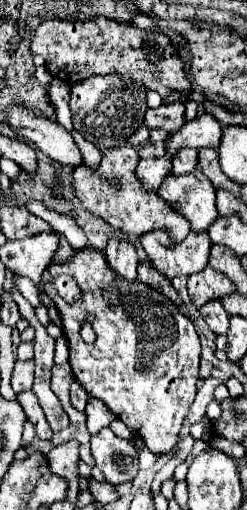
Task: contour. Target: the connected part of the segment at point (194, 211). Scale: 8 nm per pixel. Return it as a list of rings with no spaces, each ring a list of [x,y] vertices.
[[[198,169],[180,177],[168,175],[158,195],[168,201],[174,211],[188,219],[194,233],[206,231],[206,227],[218,219],[216,189],[204,175],[198,173]]]

